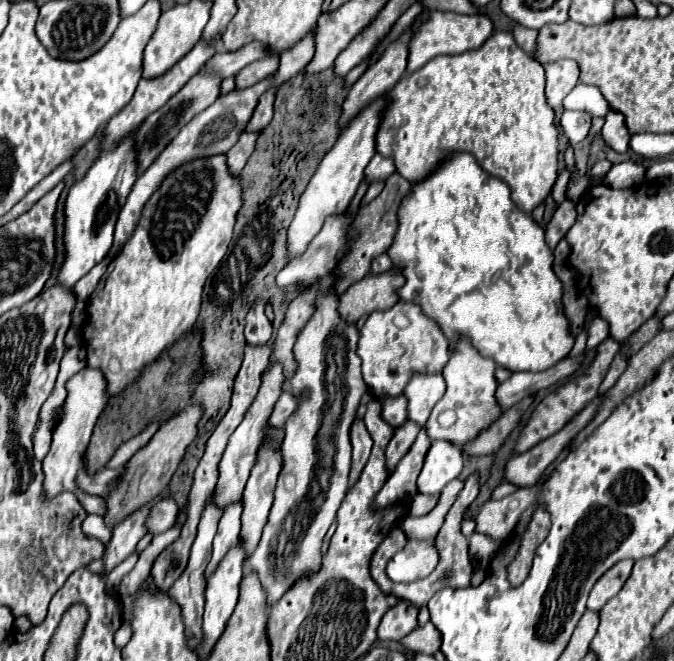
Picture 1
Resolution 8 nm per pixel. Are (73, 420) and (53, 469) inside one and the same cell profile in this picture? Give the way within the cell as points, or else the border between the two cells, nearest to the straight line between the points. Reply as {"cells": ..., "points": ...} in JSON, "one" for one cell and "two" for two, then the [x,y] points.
{"cells":"one","points":[[70,446]]}

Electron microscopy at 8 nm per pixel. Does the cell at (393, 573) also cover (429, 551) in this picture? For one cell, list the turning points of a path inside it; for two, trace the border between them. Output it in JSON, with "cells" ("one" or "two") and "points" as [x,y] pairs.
{"cells":"one","points":[[411,564]]}

